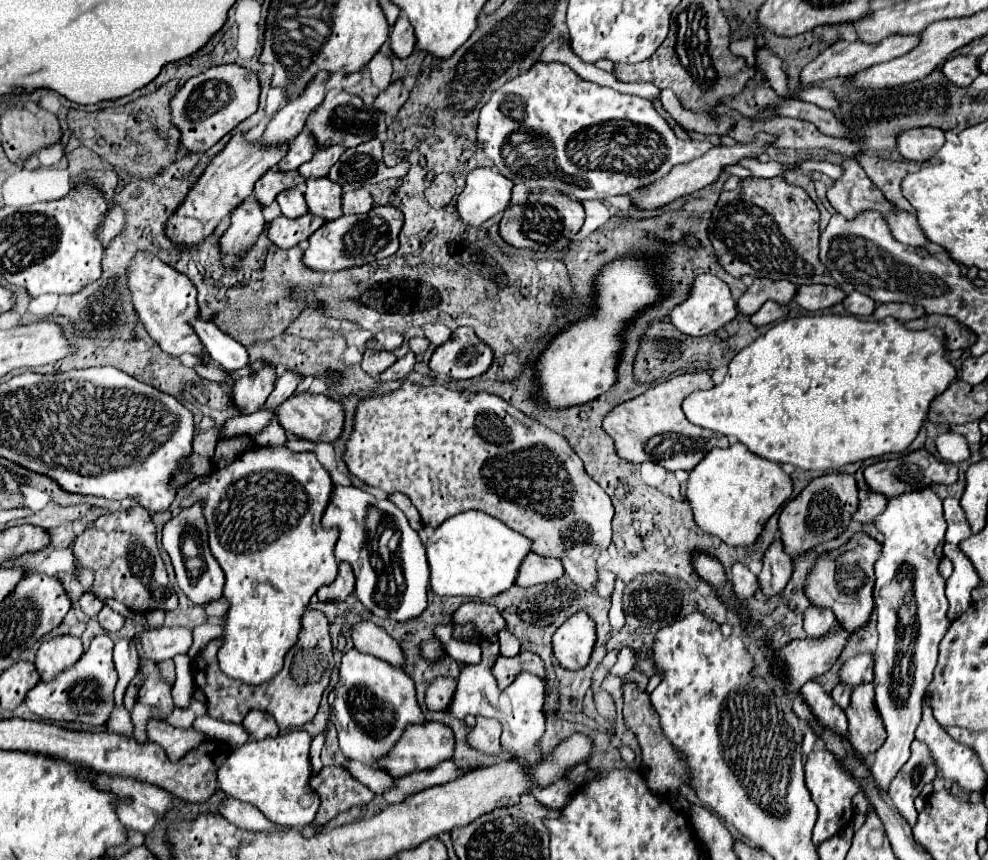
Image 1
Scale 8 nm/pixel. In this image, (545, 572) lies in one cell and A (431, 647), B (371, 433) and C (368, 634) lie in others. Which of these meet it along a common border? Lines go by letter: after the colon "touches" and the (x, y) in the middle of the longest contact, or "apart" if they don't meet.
A: apart
B: touches (550, 557)
C: apart

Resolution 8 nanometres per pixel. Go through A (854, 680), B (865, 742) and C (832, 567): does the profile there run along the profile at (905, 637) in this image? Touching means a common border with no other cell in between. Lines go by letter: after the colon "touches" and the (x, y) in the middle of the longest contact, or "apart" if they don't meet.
A: touches (873, 668)
B: touches (880, 717)
C: touches (874, 574)

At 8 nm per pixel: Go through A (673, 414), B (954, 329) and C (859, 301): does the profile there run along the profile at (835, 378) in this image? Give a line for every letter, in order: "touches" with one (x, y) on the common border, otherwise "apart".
A: touches (695, 423)
B: touches (928, 328)
C: touches (857, 316)

